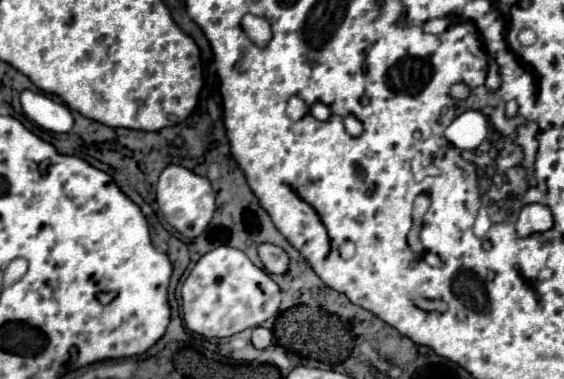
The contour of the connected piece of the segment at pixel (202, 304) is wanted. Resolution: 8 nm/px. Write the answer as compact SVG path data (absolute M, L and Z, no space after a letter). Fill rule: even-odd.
M219 246L199 258L181 286L185 326L205 338L233 336L245 328L255 328L277 314L281 290L267 272L253 266L237 248Z

